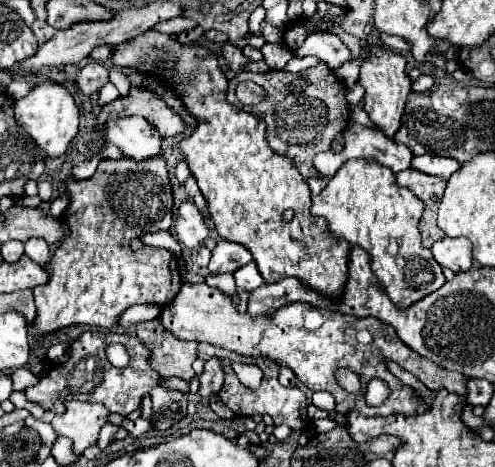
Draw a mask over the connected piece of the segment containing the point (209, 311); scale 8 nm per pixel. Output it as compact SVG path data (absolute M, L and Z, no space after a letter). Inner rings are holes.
M182 283L176 299L170 305L162 307L158 319L162 321L162 327L168 333L176 335L176 339L198 341L198 343L206 341L206 343L224 347L224 349L240 353L240 355L270 357L272 361L276 361L280 365L288 365L308 389L332 393L336 399L338 411L342 411L342 413L358 411L358 413L364 413L364 417L372 417L372 415L388 417L388 415L400 413L400 415L408 417L408 403L420 403L420 399L416 397L416 391L412 387L400 383L400 379L396 379L386 369L388 359L396 361L400 367L414 373L416 379L420 379L430 391L446 389L450 393L460 395L462 399L466 399L466 395L468 395L468 389L466 389L468 377L466 375L442 369L442 367L434 365L432 361L424 359L422 355L412 351L406 343L402 343L398 337L390 337L386 333L390 325L386 325L384 321L380 321L376 317L344 315L340 311L328 311L324 307L314 307L310 303L298 301L298 303L288 303L288 305L280 307L270 317L252 319L248 315L240 315L236 311L236 307L232 305L230 297L220 293L218 289L212 289L206 283L196 283L196 285ZM360 331L370 333L370 343L362 343L358 339ZM342 367L360 375L362 387L358 393L348 393L346 389L342 389L338 385L336 371ZM366 367L368 367L368 379L364 377ZM374 377L384 379L392 391L382 407L368 407L362 397L366 391L366 383Z

